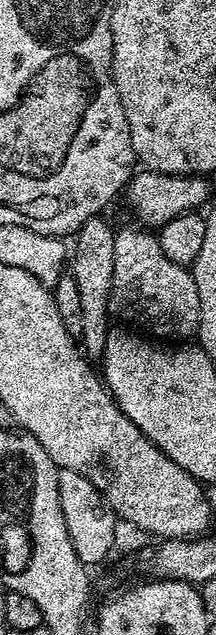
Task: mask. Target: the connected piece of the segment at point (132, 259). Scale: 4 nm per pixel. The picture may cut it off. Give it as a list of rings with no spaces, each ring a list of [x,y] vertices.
[[[131,225],[124,231],[121,229],[114,240],[114,280],[108,293],[109,315],[117,323],[127,324],[153,339],[191,339],[188,337],[191,334],[193,337],[200,329],[198,284],[191,269],[169,260],[155,233]]]

